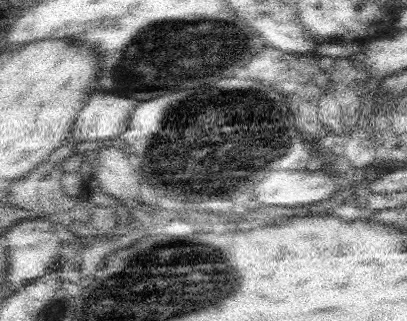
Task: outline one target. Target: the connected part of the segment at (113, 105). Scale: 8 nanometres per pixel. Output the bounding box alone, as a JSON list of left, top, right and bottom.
[67,89,139,144]

